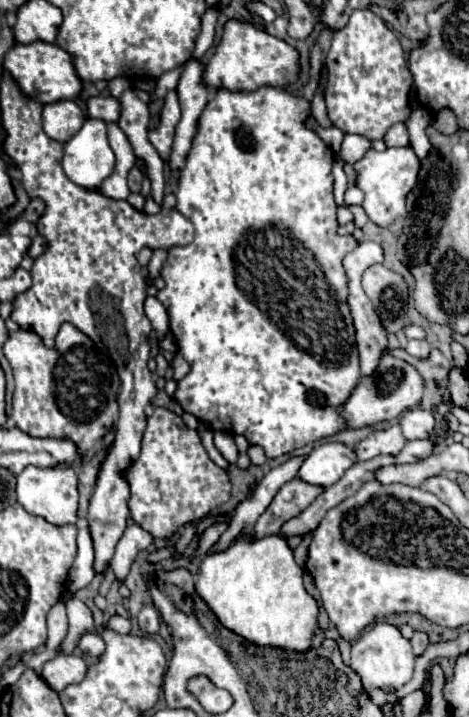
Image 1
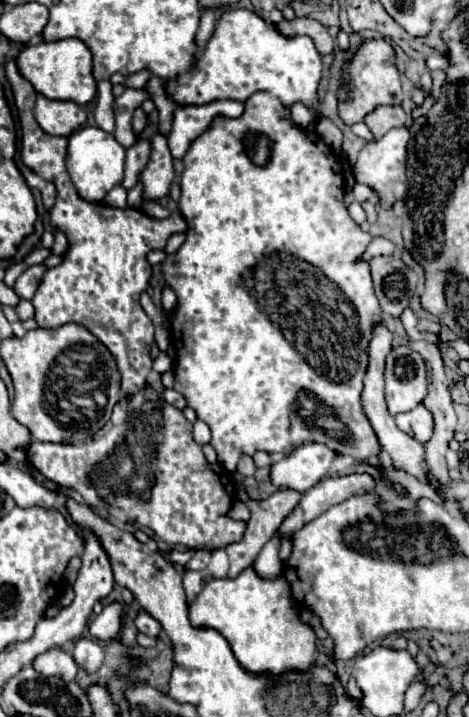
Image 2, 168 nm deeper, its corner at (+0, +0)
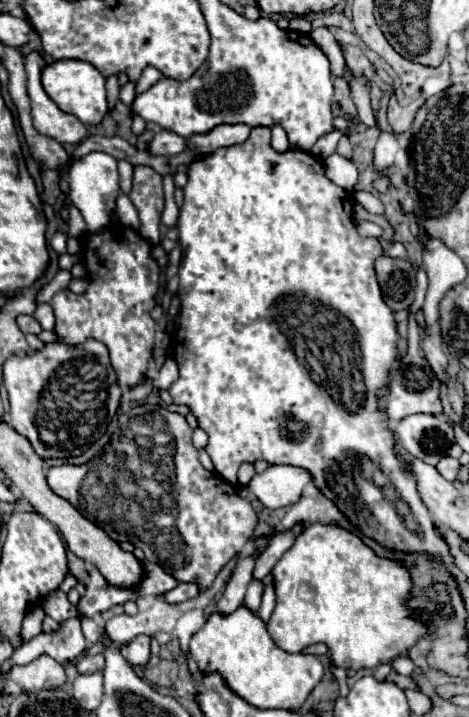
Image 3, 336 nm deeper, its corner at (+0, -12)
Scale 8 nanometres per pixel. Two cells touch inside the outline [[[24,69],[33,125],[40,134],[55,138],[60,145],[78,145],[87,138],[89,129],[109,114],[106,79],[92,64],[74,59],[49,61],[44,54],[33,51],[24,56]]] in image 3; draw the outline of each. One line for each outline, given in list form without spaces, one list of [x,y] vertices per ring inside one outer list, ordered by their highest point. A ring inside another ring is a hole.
[[[36,51],[24,56],[33,125],[40,134],[55,138],[60,145],[73,147],[87,138],[89,129],[77,116],[60,110],[44,91],[41,74],[48,62],[44,54]]]
[[[74,59],[49,61],[42,69],[41,81],[44,91],[58,105],[58,108],[67,114],[77,116],[88,129],[98,126],[104,116],[109,114],[106,79],[88,62]]]

